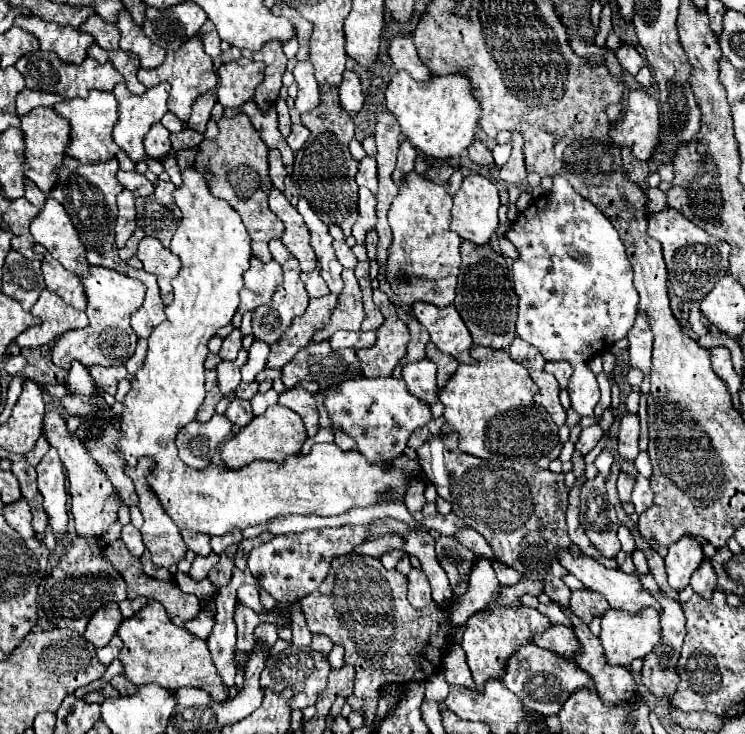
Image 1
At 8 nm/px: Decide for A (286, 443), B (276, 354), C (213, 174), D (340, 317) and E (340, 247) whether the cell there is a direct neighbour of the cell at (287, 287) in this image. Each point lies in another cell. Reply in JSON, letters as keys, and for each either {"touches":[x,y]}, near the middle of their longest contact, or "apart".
{"A":"apart","B":{"touches":[291,323]},"C":{"touches":[268,246]},"D":"apart","E":"apart"}

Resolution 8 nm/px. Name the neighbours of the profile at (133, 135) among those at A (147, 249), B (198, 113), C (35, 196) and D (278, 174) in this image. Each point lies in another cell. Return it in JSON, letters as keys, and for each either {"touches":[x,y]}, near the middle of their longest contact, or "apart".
{"A":"apart","B":"apart","C":"apart","D":"apart"}

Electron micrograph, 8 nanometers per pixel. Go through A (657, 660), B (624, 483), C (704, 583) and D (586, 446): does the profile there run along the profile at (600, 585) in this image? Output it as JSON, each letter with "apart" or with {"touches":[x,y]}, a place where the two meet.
{"A":{"touches":[651,594]},"B":"apart","C":"apart","D":"apart"}

